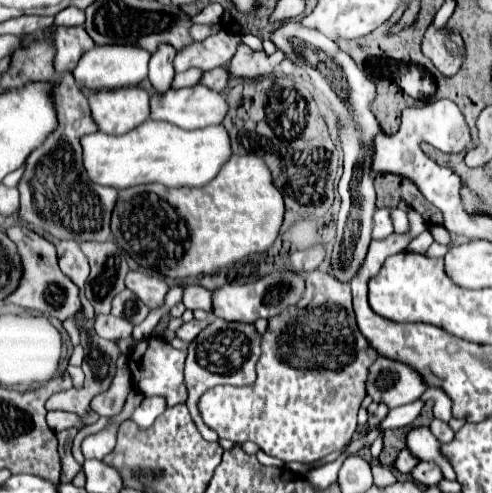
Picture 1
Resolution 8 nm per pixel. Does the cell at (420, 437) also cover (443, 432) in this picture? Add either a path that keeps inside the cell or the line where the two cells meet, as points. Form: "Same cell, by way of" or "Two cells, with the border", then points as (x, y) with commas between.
Two cells, with the border (431, 427), (431, 431), (434, 433), (434, 436), (436, 436), (436, 438), (438, 438), (440, 442), (443, 442), (443, 444)

